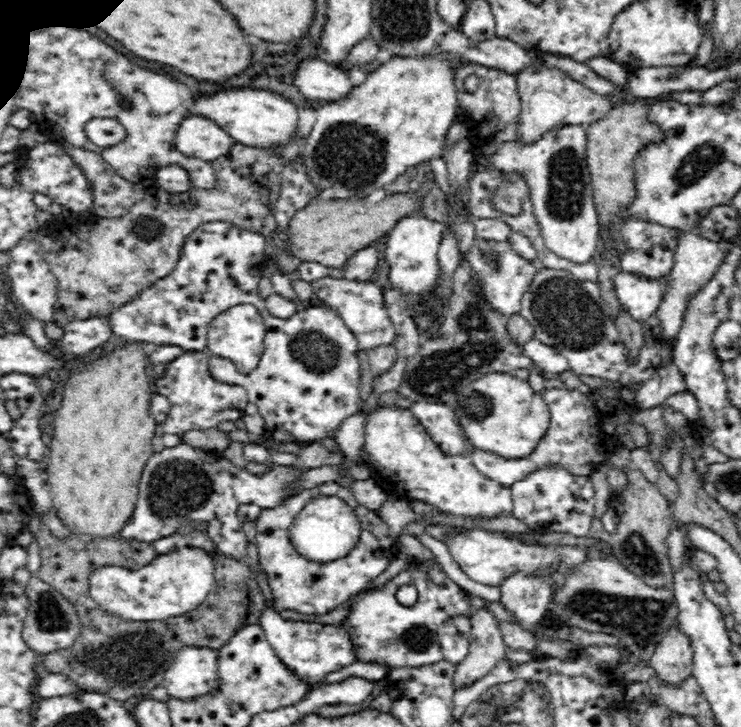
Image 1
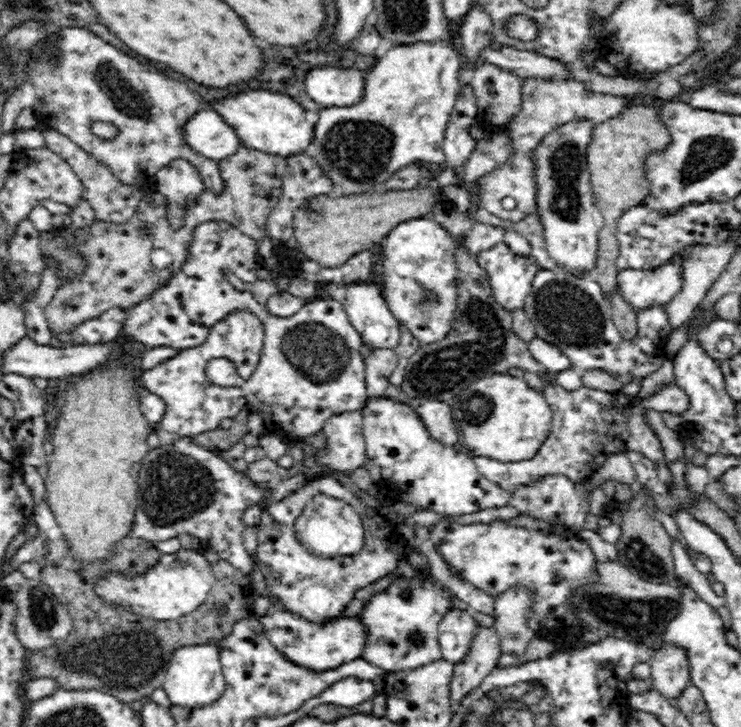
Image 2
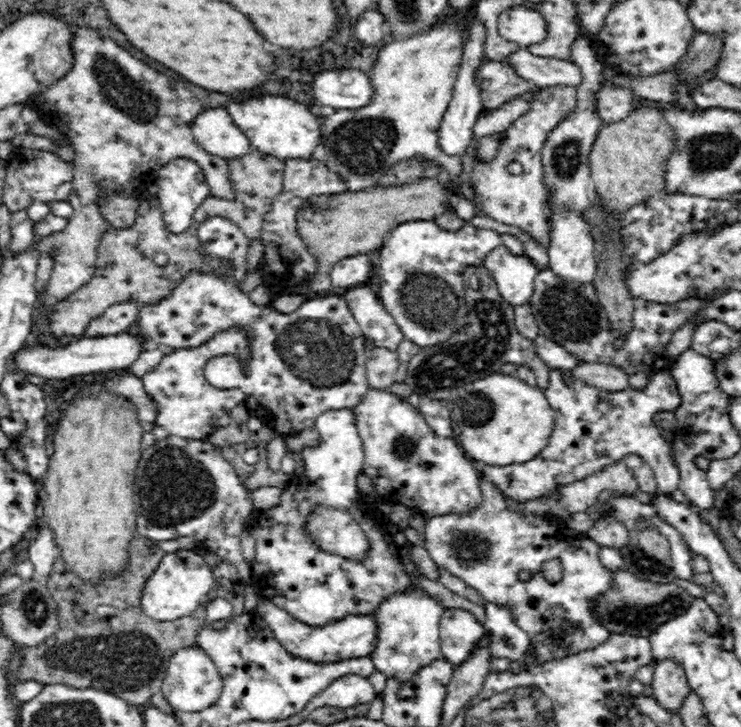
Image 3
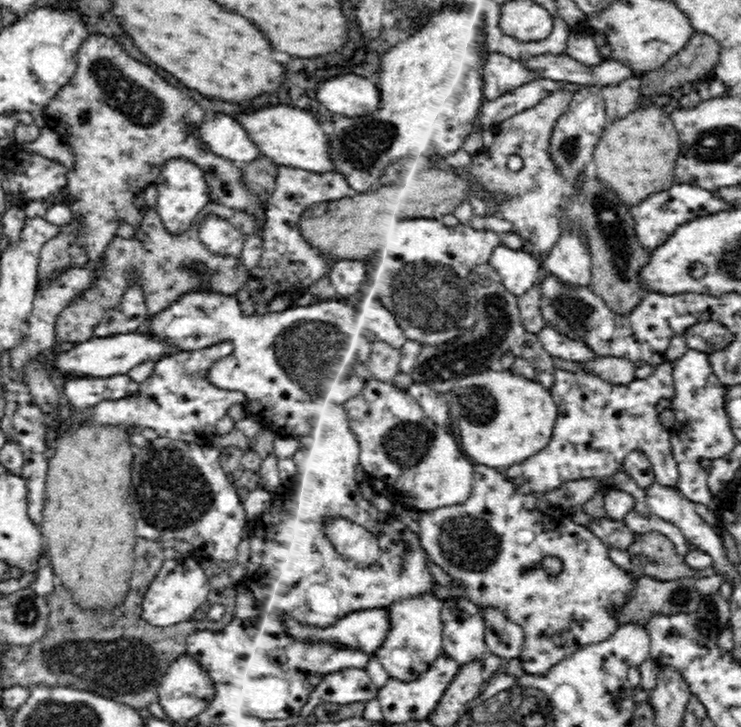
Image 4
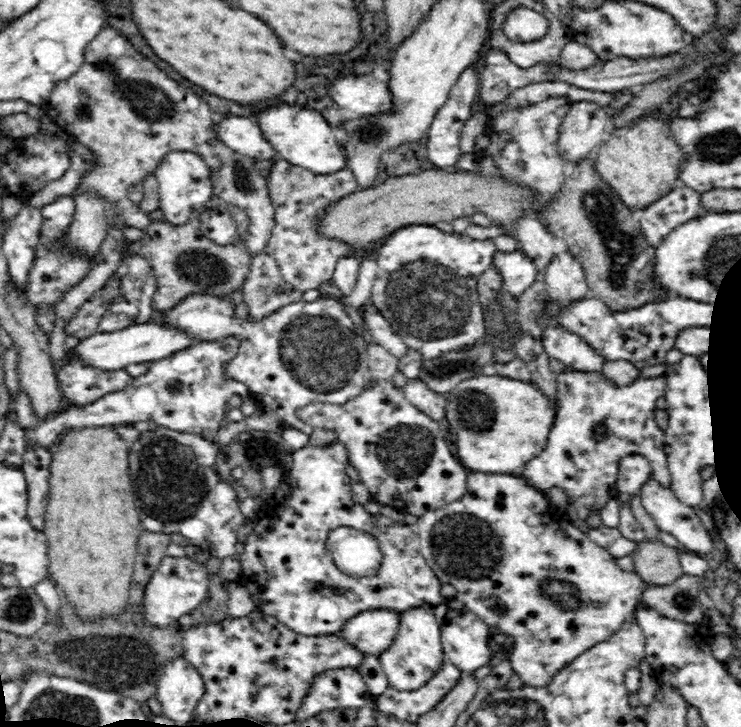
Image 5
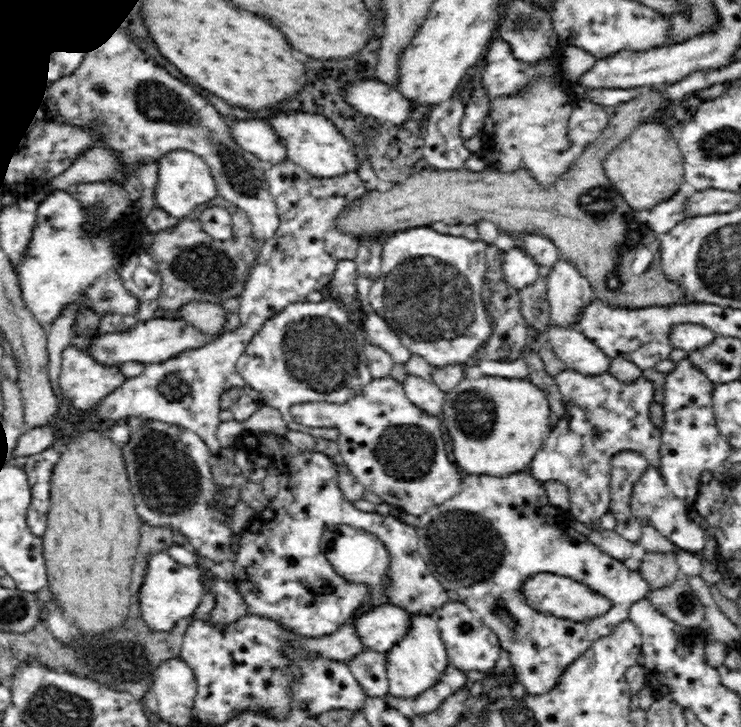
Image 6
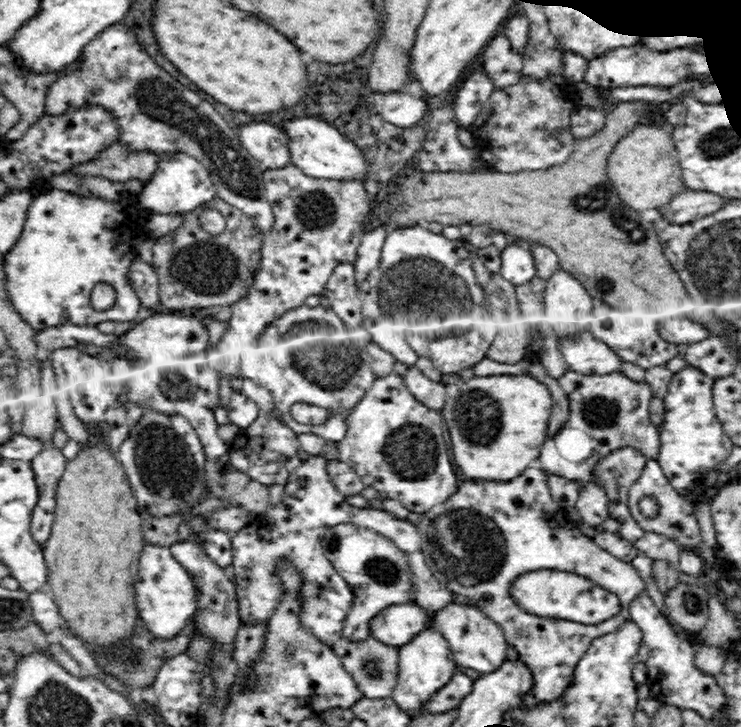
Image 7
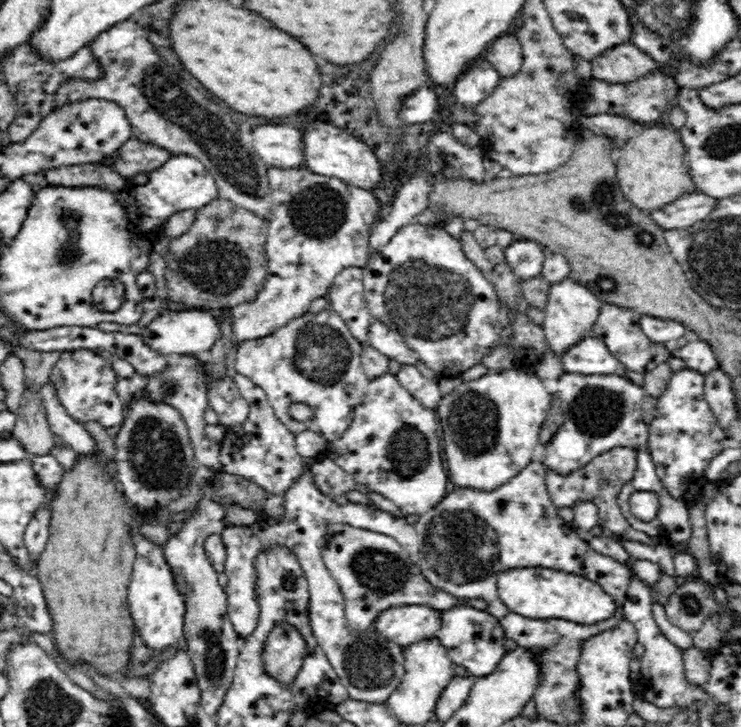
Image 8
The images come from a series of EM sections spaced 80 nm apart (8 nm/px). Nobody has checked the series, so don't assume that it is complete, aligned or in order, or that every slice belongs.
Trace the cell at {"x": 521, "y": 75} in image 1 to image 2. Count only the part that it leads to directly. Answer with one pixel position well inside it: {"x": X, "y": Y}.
{"x": 547, "y": 105}

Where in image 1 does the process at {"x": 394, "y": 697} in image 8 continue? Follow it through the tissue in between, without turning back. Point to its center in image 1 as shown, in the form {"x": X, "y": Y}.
{"x": 396, "y": 636}

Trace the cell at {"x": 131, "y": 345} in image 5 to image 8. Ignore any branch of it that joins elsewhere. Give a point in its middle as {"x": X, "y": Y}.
{"x": 192, "y": 332}

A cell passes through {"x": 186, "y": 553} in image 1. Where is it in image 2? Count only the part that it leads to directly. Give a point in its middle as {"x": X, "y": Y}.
{"x": 175, "y": 587}

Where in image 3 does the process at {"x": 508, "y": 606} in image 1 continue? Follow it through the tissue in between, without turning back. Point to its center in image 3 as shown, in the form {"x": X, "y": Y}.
{"x": 508, "y": 641}

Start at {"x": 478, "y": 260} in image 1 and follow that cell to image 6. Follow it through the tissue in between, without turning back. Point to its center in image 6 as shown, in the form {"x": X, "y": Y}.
{"x": 520, "y": 271}

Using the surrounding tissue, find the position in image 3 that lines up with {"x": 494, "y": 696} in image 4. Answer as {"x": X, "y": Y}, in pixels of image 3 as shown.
{"x": 492, "y": 701}

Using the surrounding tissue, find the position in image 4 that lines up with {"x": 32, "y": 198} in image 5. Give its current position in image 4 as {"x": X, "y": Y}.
{"x": 30, "y": 203}

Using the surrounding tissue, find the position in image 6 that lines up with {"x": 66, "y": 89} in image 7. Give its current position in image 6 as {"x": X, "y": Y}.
{"x": 70, "y": 88}

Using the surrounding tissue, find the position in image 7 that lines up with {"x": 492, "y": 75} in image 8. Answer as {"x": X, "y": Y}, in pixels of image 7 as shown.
{"x": 488, "y": 76}

